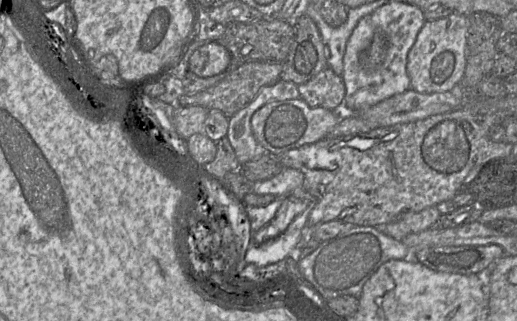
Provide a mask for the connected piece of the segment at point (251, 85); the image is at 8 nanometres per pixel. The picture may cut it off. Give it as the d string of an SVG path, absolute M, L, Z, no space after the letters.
M245 62L215 85L197 93L182 95L178 100L178 106L202 106L208 110L219 110L229 119L237 111L247 106L262 87L277 82L282 70L283 62Z

